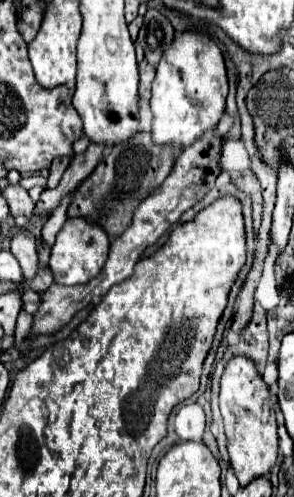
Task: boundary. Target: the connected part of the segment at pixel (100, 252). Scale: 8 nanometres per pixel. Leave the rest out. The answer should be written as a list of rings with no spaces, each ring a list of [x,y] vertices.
[[[68,219],[60,229],[60,233],[56,235],[56,243],[52,245],[50,269],[54,281],[60,285],[88,283],[104,267],[108,257],[108,245],[110,245],[110,237],[106,235],[106,231],[98,231],[98,227],[90,227],[86,219]]]

